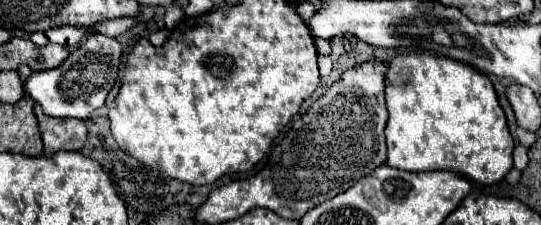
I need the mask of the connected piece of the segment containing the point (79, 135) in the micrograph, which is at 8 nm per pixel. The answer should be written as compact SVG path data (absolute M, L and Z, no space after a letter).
M34 107L38 127L42 133L44 141L44 155L50 157L56 151L80 151L88 131L84 121L80 119L56 119L56 117L46 117L42 109Z

